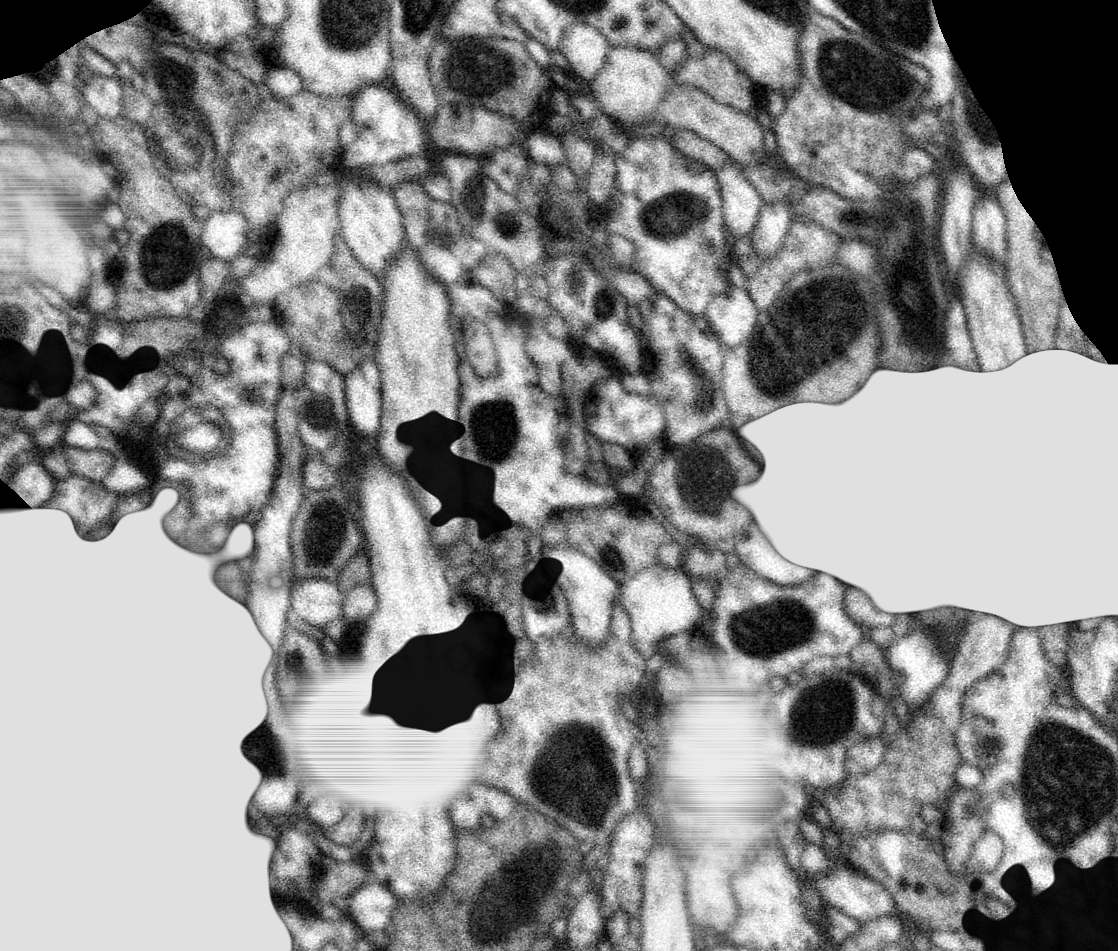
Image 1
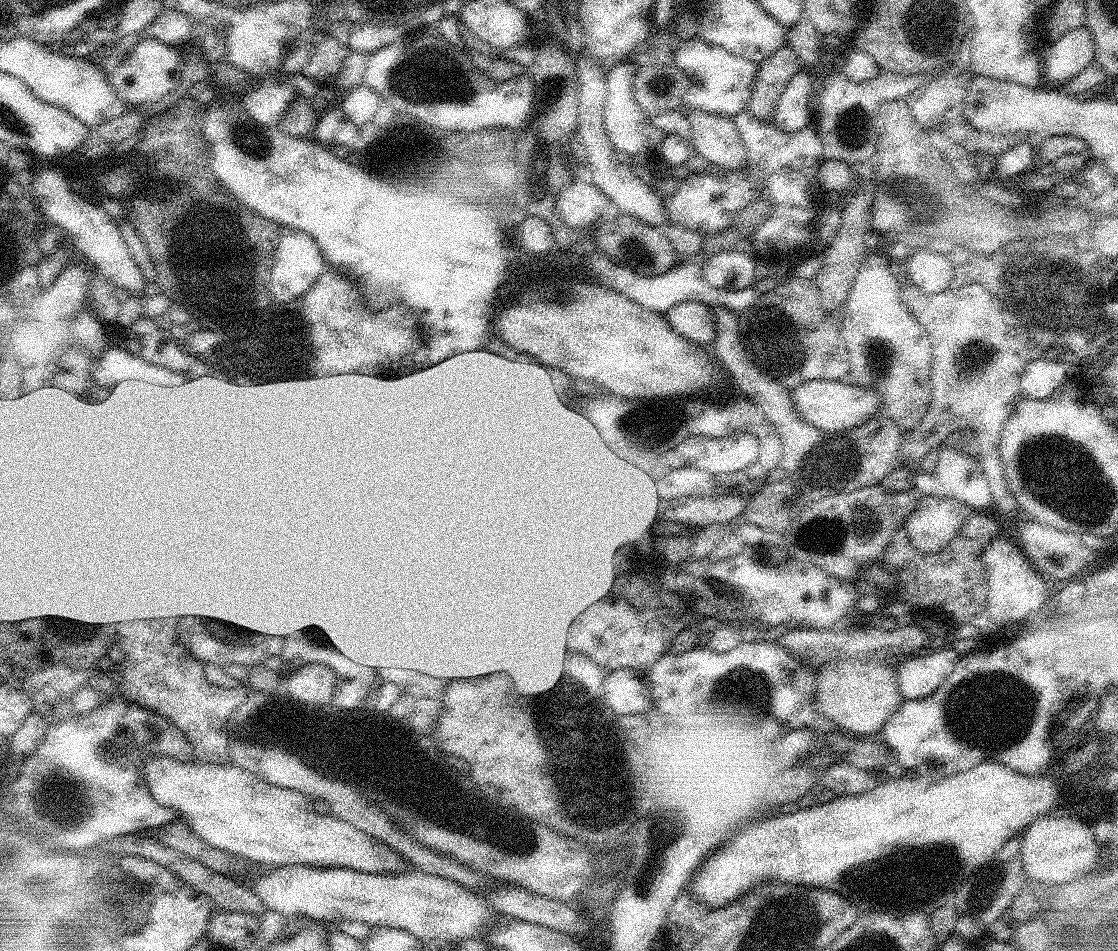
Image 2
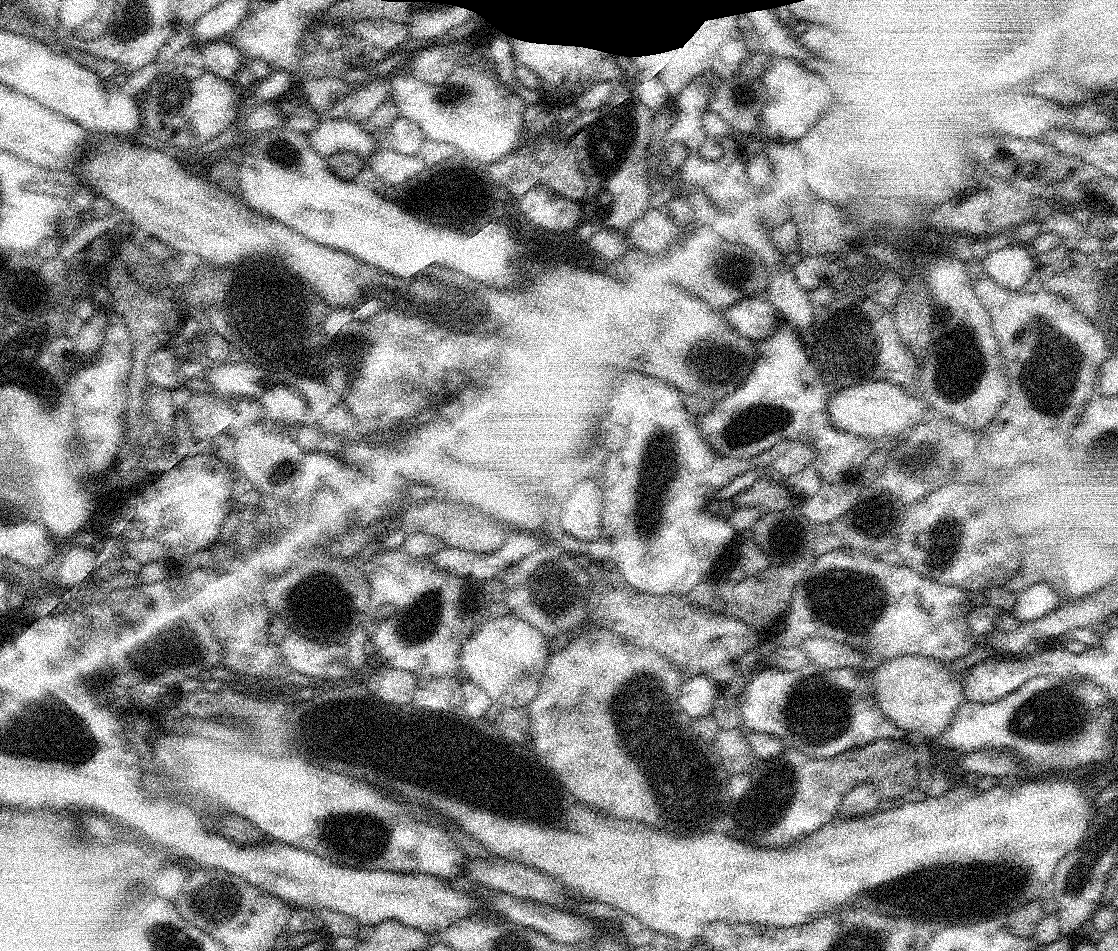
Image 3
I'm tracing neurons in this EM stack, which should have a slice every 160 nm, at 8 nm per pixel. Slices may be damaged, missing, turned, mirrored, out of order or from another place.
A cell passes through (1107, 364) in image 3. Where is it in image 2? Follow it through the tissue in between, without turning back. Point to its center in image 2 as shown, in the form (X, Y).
(1041, 378)

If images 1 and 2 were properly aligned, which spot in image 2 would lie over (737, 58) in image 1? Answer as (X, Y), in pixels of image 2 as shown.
(857, 818)

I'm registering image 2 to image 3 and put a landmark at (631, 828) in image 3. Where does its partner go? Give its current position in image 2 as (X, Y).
(551, 819)

